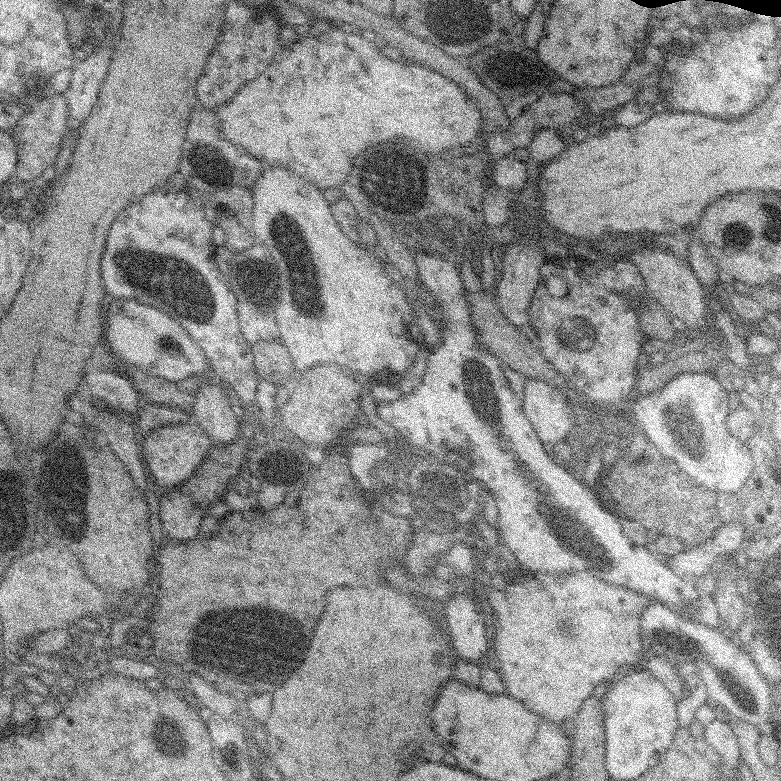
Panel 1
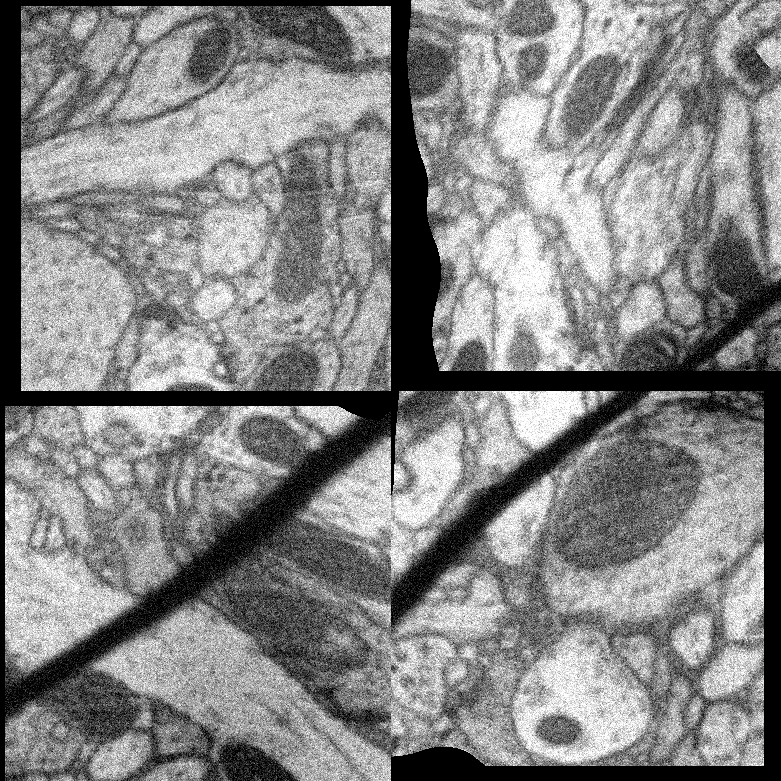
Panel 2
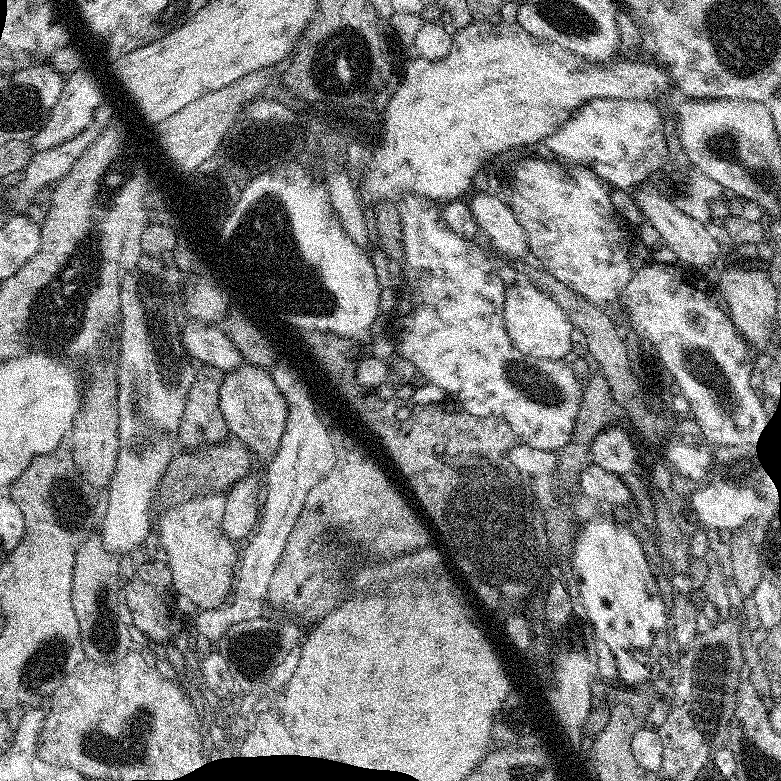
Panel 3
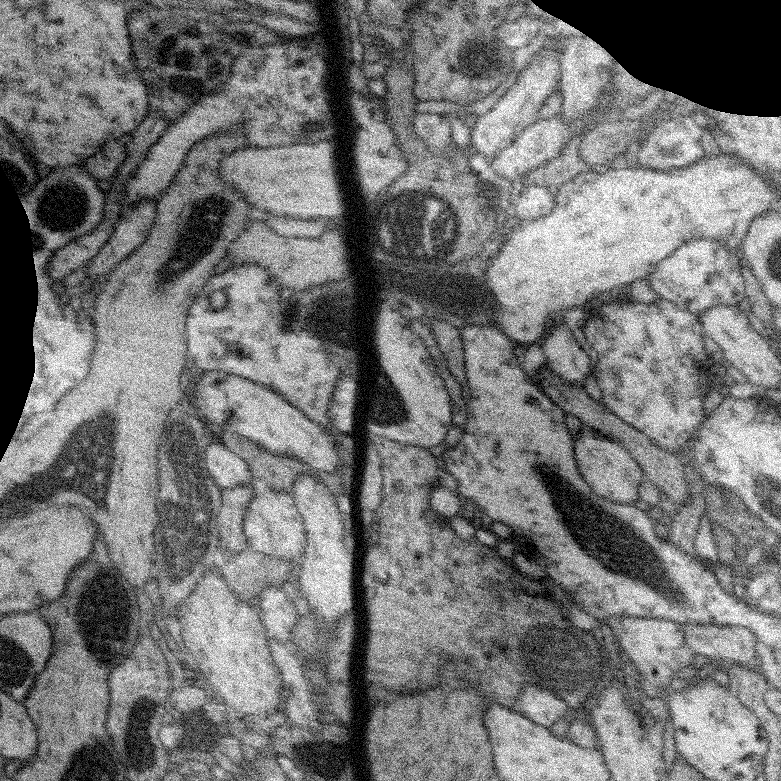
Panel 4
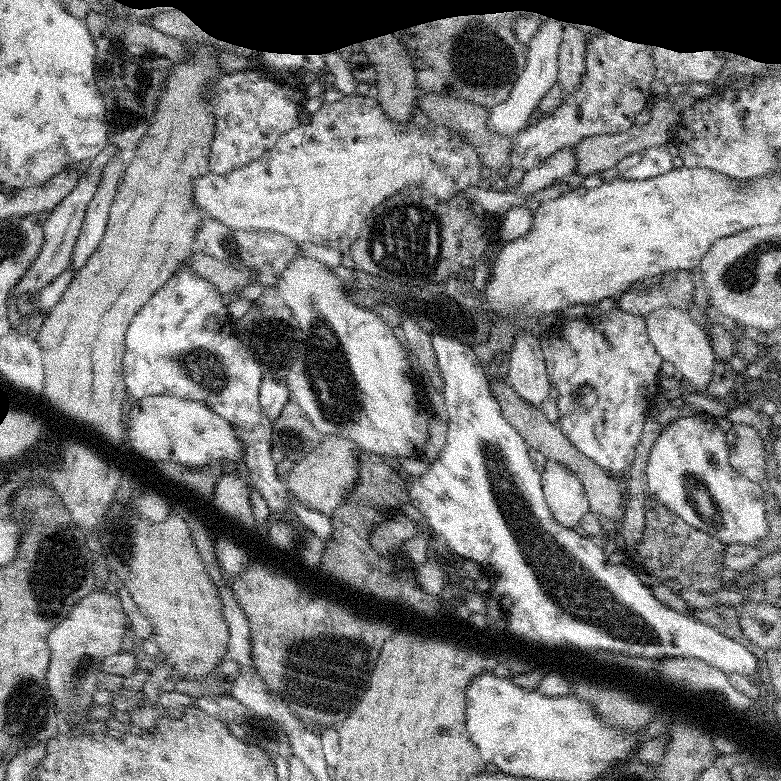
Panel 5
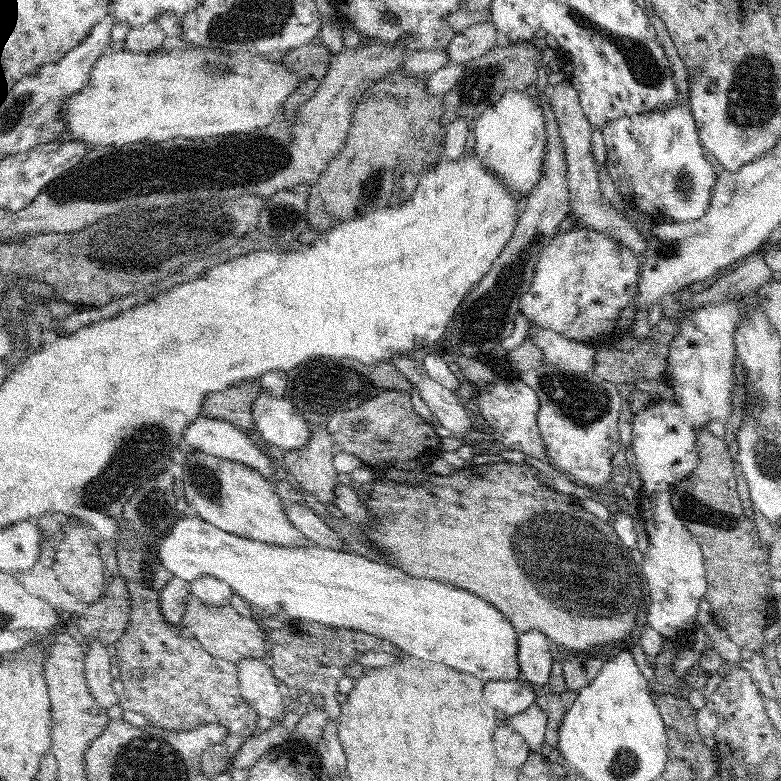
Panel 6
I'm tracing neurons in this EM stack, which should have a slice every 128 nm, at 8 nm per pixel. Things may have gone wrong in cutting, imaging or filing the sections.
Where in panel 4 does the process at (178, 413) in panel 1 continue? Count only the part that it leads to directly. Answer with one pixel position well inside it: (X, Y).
(236, 500)

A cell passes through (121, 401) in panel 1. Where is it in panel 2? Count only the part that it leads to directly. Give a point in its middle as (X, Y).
(173, 776)

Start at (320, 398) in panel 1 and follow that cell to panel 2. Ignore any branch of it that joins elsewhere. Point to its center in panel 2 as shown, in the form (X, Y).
(98, 59)

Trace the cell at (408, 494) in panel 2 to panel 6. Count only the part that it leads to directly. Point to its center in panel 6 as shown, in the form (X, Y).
(779, 468)

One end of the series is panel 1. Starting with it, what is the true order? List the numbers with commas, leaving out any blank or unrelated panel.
1, 5, 4, 3, 6, 2

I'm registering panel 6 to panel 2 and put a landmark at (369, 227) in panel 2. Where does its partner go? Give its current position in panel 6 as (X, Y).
(82, 632)

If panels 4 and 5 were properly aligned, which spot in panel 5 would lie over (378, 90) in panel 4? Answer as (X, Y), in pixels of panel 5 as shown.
(371, 99)

